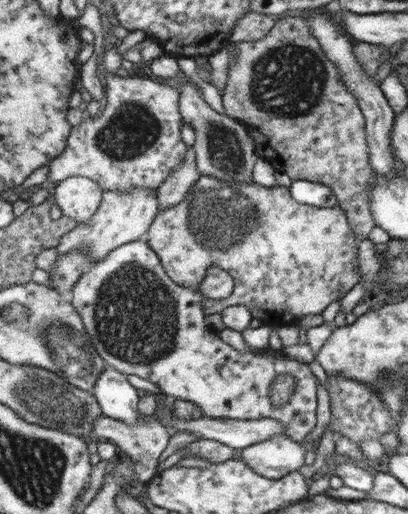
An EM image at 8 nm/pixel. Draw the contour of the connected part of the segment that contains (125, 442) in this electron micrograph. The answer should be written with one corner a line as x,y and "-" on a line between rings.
99,416
93,424
91,432
93,436
104,438
111,445
116,445
120,451
130,458
132,468
136,472
136,478
142,484
147,484
155,475
158,474
157,460
168,443
168,432
165,432
164,426
159,421
148,419
147,421
138,421
134,424
126,424
107,416

